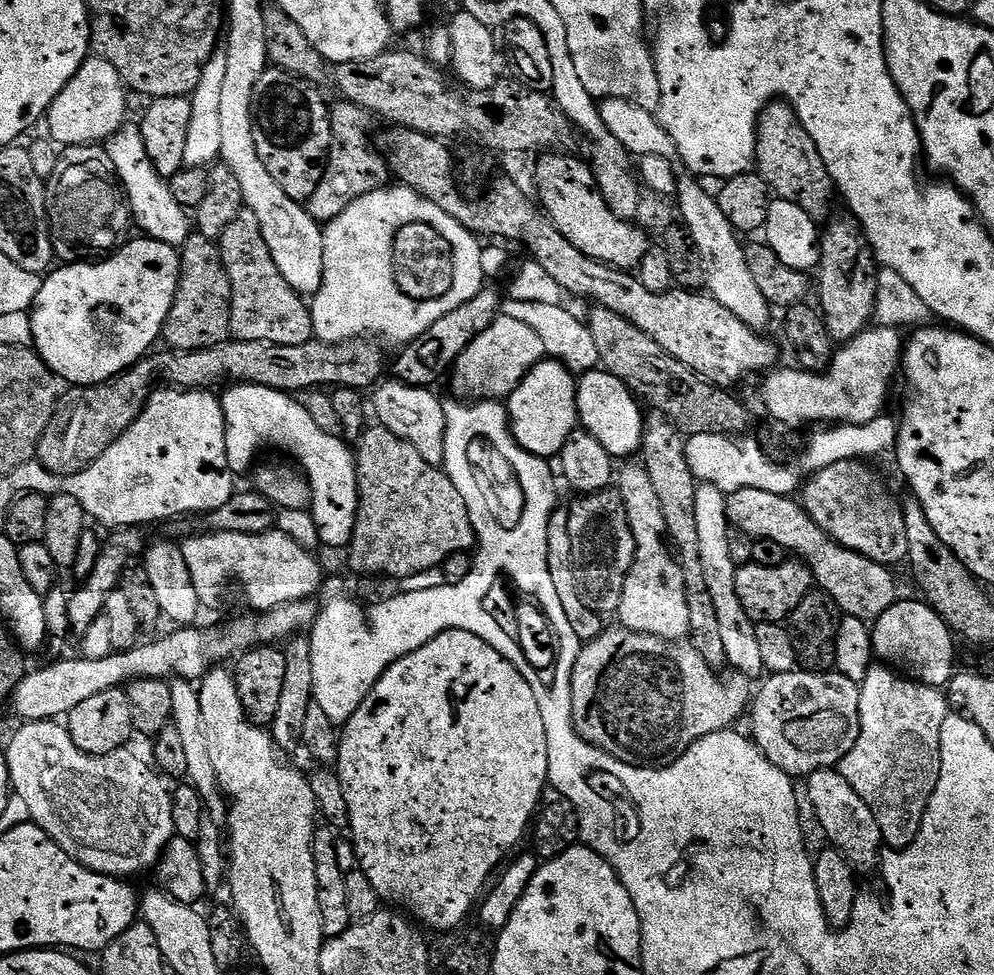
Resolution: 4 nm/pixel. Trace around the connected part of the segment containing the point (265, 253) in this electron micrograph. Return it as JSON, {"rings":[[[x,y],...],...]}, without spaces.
{"rings":[[[243,211],[226,226],[218,241],[226,274],[232,283],[230,326],[237,340],[271,340],[273,344],[305,344],[313,339],[312,313],[305,297],[282,278],[282,270],[270,258],[270,246],[262,238],[258,218]]]}

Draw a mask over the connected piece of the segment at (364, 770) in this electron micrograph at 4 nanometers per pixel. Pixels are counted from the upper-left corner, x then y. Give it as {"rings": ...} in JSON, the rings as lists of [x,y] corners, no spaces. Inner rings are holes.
{"rings":[[[451,628],[449,632],[438,634],[438,638],[426,642],[426,646],[414,650],[414,654],[398,658],[398,662],[390,665],[382,678],[378,678],[374,690],[366,694],[362,706],[358,706],[358,710],[354,710],[351,718],[342,725],[340,758],[334,768],[342,782],[342,794],[346,794],[346,806],[350,810],[348,828],[357,852],[359,871],[370,878],[370,886],[374,886],[381,901],[388,903],[389,900],[392,903],[389,905],[411,914],[425,929],[437,928],[444,932],[447,928],[458,927],[467,918],[468,911],[477,907],[485,891],[484,883],[493,879],[494,873],[505,863],[504,855],[523,838],[524,831],[527,828],[529,831],[533,823],[541,799],[549,787],[546,726],[542,726],[542,710],[538,710],[538,698],[534,698],[530,682],[522,678],[517,668],[505,656],[498,654],[494,646],[478,638],[478,634]]]}

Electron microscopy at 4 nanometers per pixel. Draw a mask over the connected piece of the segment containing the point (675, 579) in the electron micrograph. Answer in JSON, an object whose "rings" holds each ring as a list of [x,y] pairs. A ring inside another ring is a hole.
{"rings":[[[643,463],[625,464],[628,465],[618,472],[618,491],[620,497],[626,502],[636,543],[636,553],[634,563],[630,566],[630,574],[626,578],[626,586],[622,590],[619,623],[642,634],[667,640],[684,640],[691,633],[684,565],[674,555],[666,539],[668,530],[666,518],[662,514],[662,502],[658,498],[657,491],[654,490],[654,482],[650,482],[650,474]]]}

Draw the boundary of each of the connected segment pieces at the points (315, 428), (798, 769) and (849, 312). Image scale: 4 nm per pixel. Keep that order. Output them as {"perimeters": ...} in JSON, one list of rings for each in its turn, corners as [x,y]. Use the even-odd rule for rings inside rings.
{"perimeters":[[[[233,383],[228,393],[223,393],[224,421],[226,422],[226,458],[230,462],[230,470],[234,474],[251,473],[257,463],[256,455],[263,448],[277,448],[291,458],[301,472],[307,476],[312,487],[311,514],[317,524],[321,545],[328,548],[340,548],[351,545],[356,521],[360,514],[360,478],[357,472],[358,456],[352,452],[347,443],[337,433],[322,430],[318,422],[310,416],[310,410],[295,395],[279,392],[257,384]]],[[[797,670],[777,672],[764,682],[750,704],[750,736],[774,766],[793,778],[807,778],[823,768],[836,768],[840,760],[854,750],[860,733],[860,684],[857,681],[835,670]]],[[[851,214],[837,215],[827,221],[820,238],[820,304],[824,324],[833,341],[847,342],[873,323],[876,315],[876,295],[880,268],[876,255]],[[837,219],[837,220],[836,220]],[[824,307],[824,308],[823,308]]]]}

